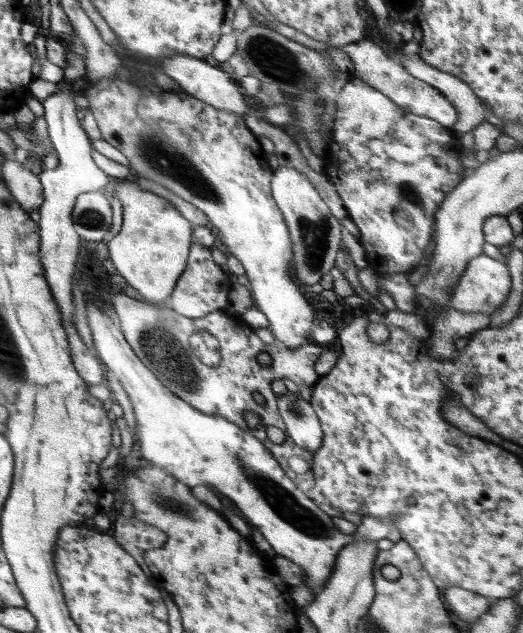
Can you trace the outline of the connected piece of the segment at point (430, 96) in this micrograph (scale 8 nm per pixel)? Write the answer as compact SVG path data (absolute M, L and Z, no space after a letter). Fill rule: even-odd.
M367 37L335 49L339 52L345 52L351 59L353 63L352 78L359 78L366 82L387 98L392 99L397 106L417 116L432 118L448 128L457 122L458 114L454 104L447 100L438 88L409 74L405 67L401 66L397 60L389 58L379 45L371 42Z

